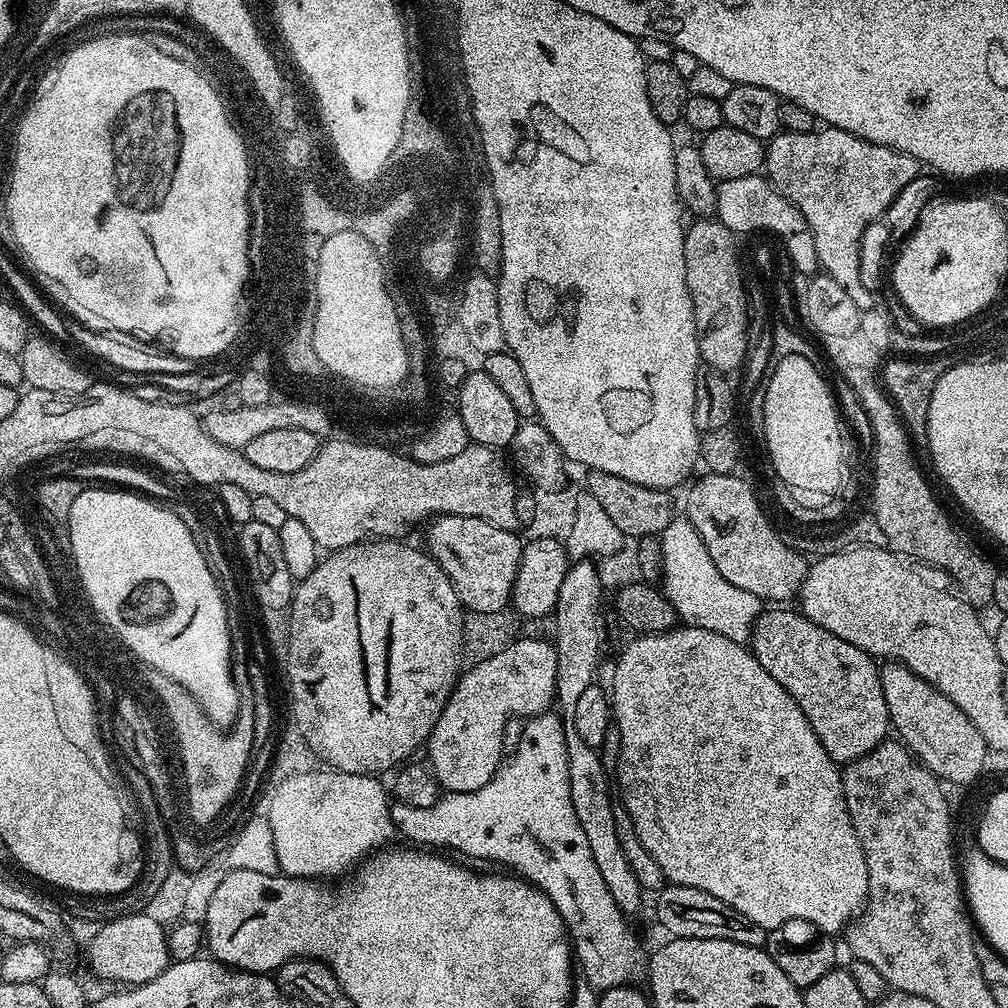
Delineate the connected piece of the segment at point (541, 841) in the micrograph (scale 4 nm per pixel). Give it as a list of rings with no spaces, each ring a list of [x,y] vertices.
[[[555,711],[541,712],[525,723],[522,736],[511,749],[510,755],[501,763],[494,778],[490,778],[490,782],[486,782],[486,786],[480,790],[449,792],[441,795],[434,806],[425,808],[408,808],[396,802],[391,805],[390,811],[393,826],[401,837],[404,835],[408,839],[405,841],[409,845],[423,846],[428,850],[453,848],[476,860],[493,860],[496,864],[505,864],[508,867],[505,869],[541,888],[550,902],[554,902],[564,920],[567,935],[571,937],[570,947],[575,961],[579,969],[581,966],[584,970],[583,981],[599,994],[611,988],[635,985],[636,979],[645,975],[646,952],[644,956],[643,950],[636,945],[636,936],[624,921],[627,920],[625,913],[614,902],[610,890],[606,890],[606,881],[598,871],[594,854],[590,854],[582,822],[578,822],[578,814],[574,814],[574,802],[570,802],[564,725],[565,721]]]

